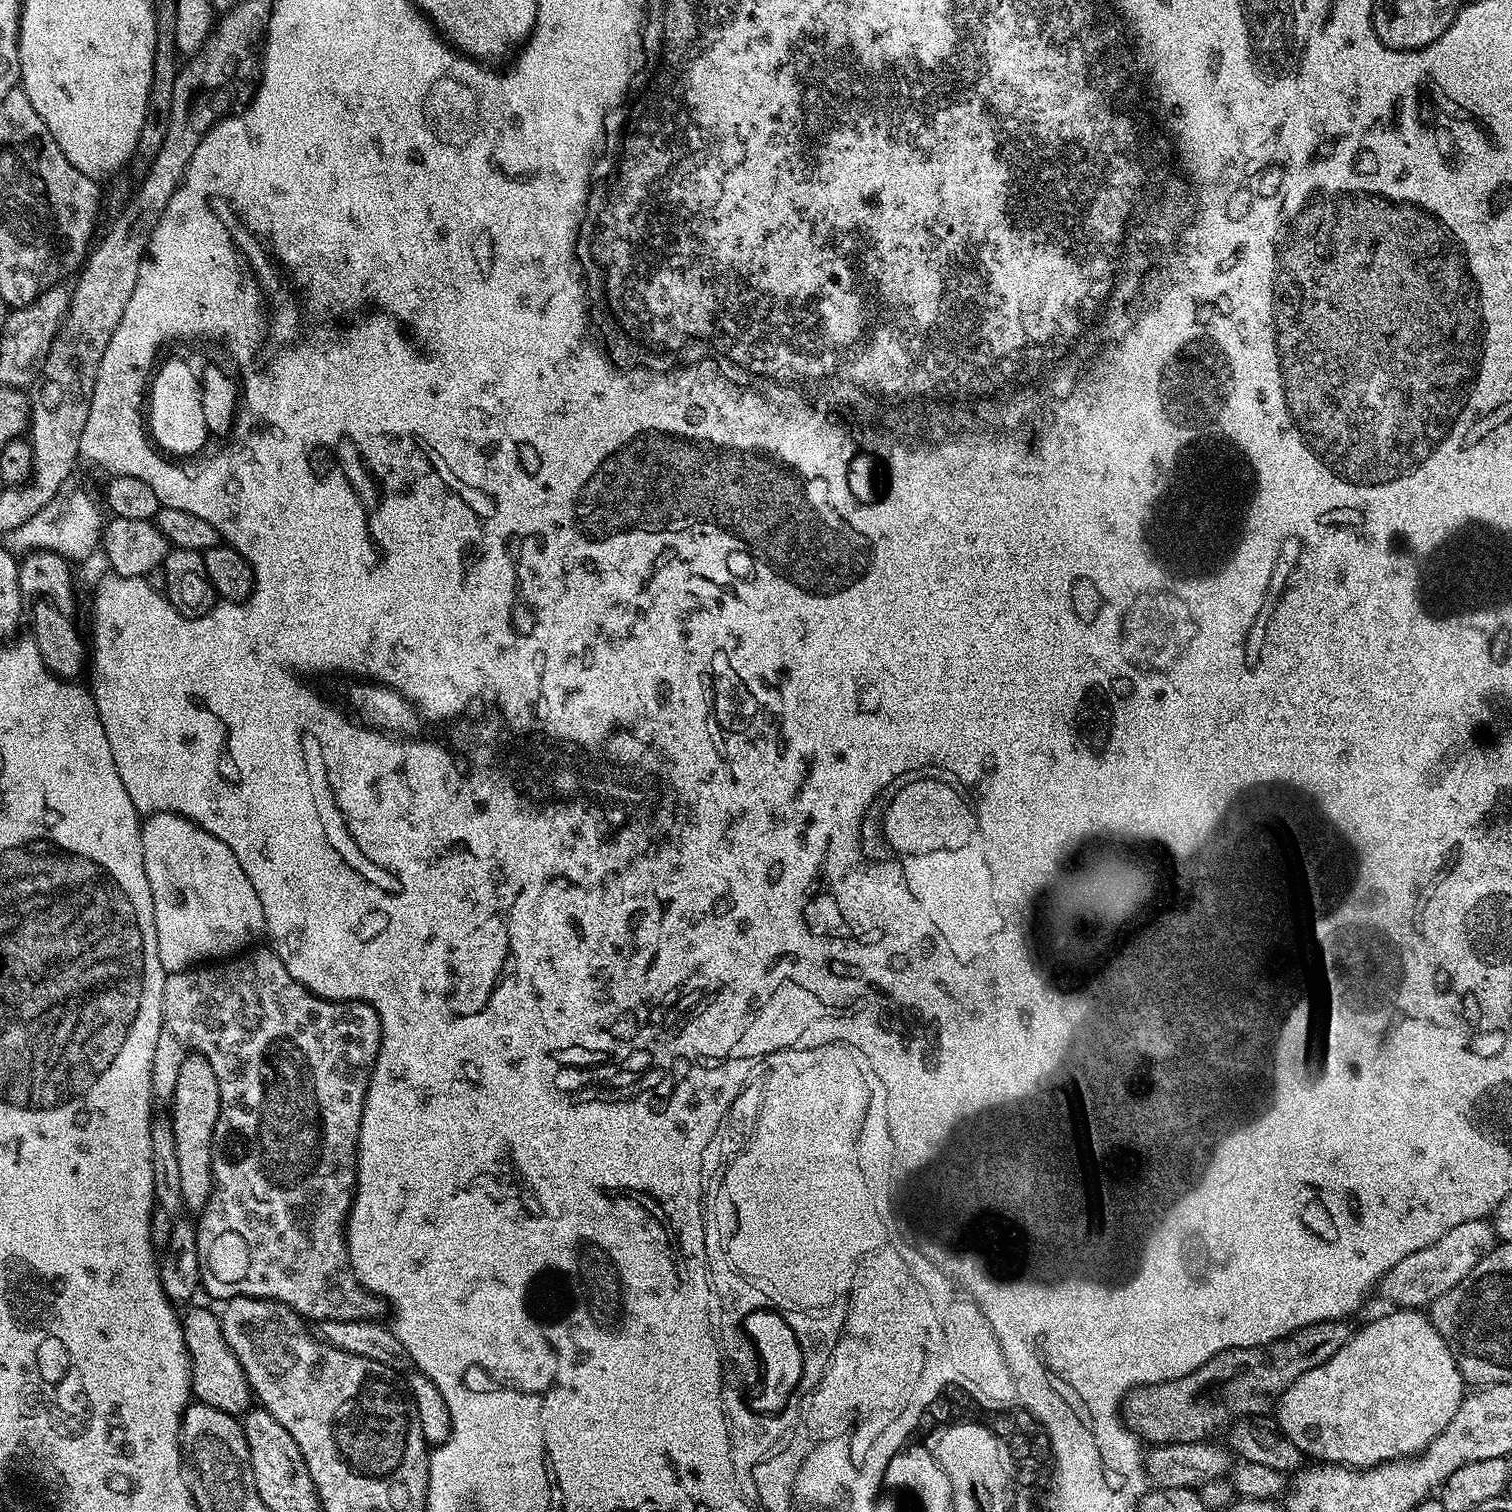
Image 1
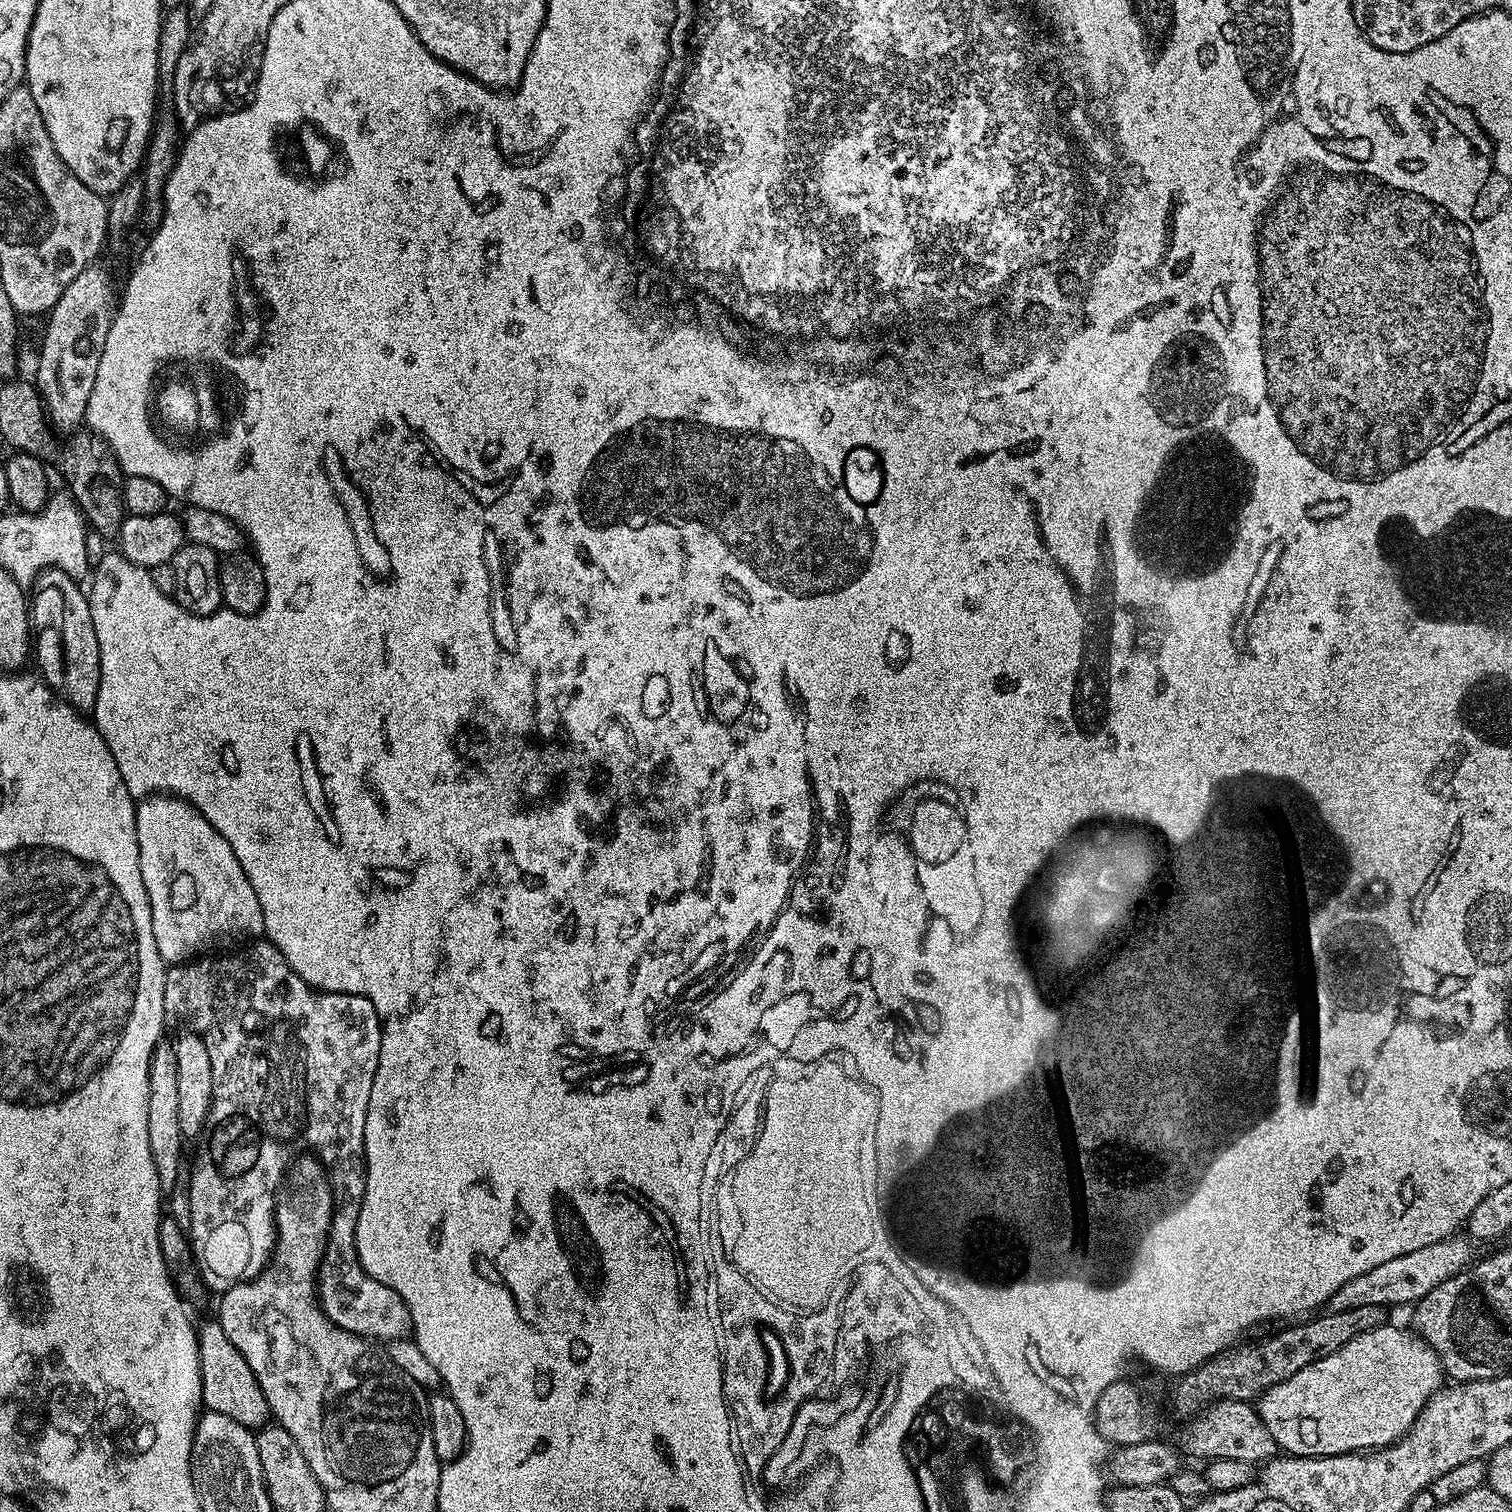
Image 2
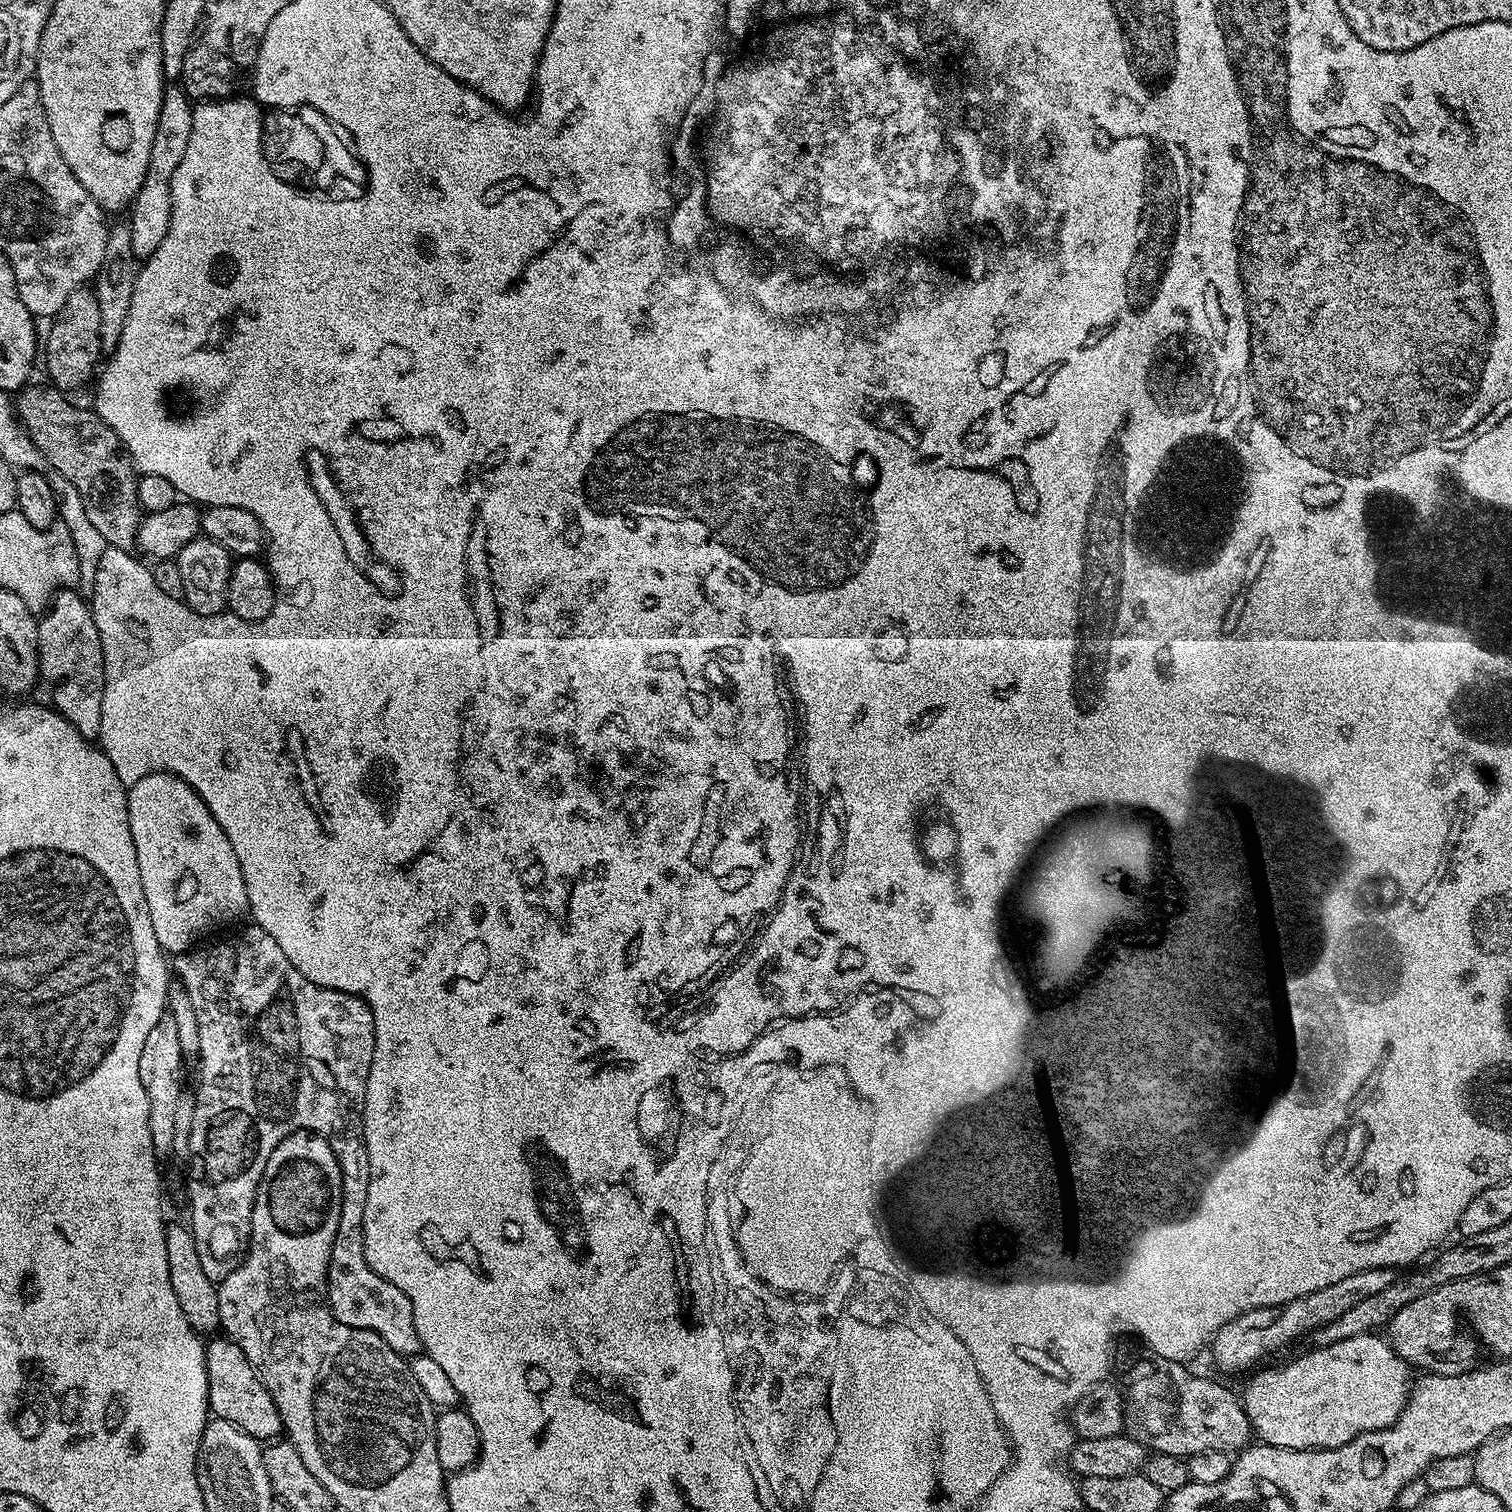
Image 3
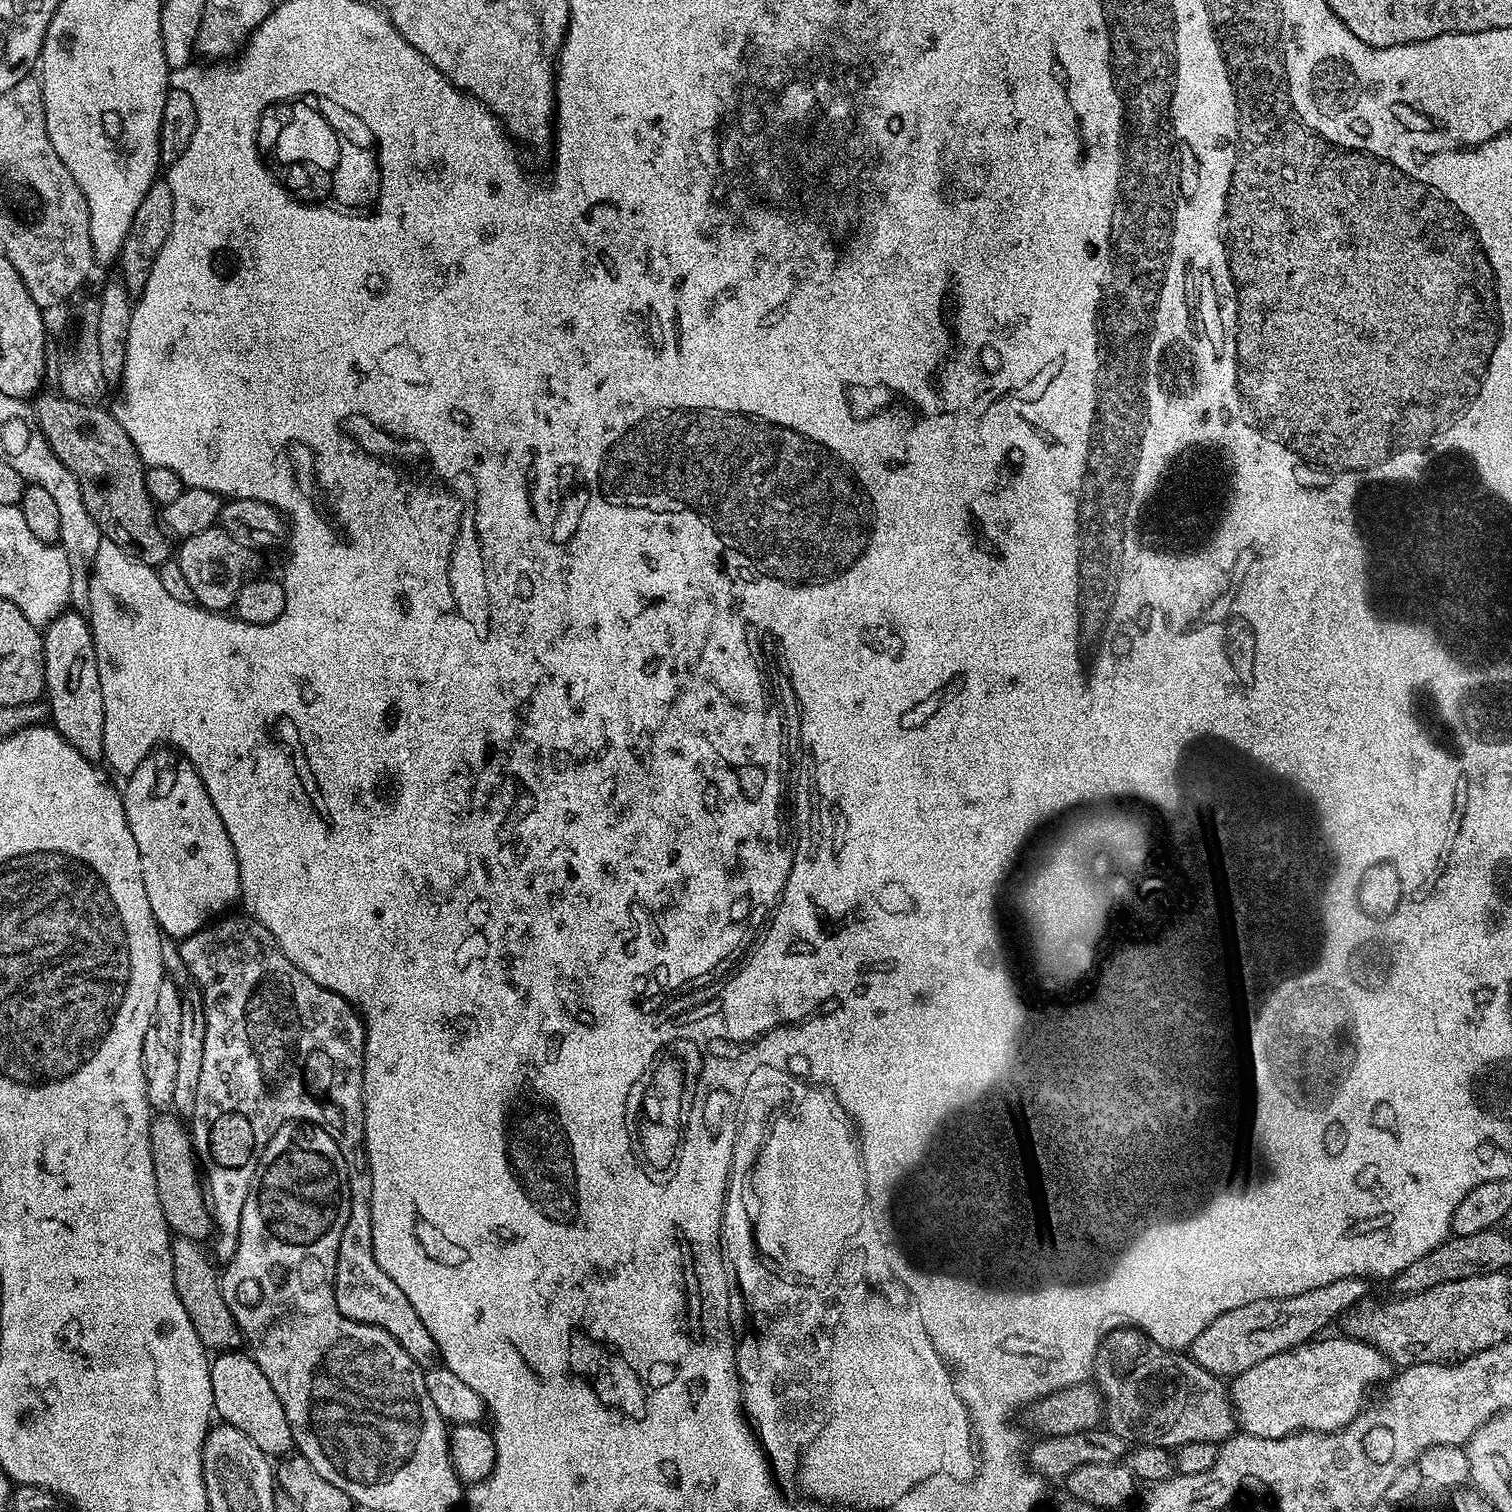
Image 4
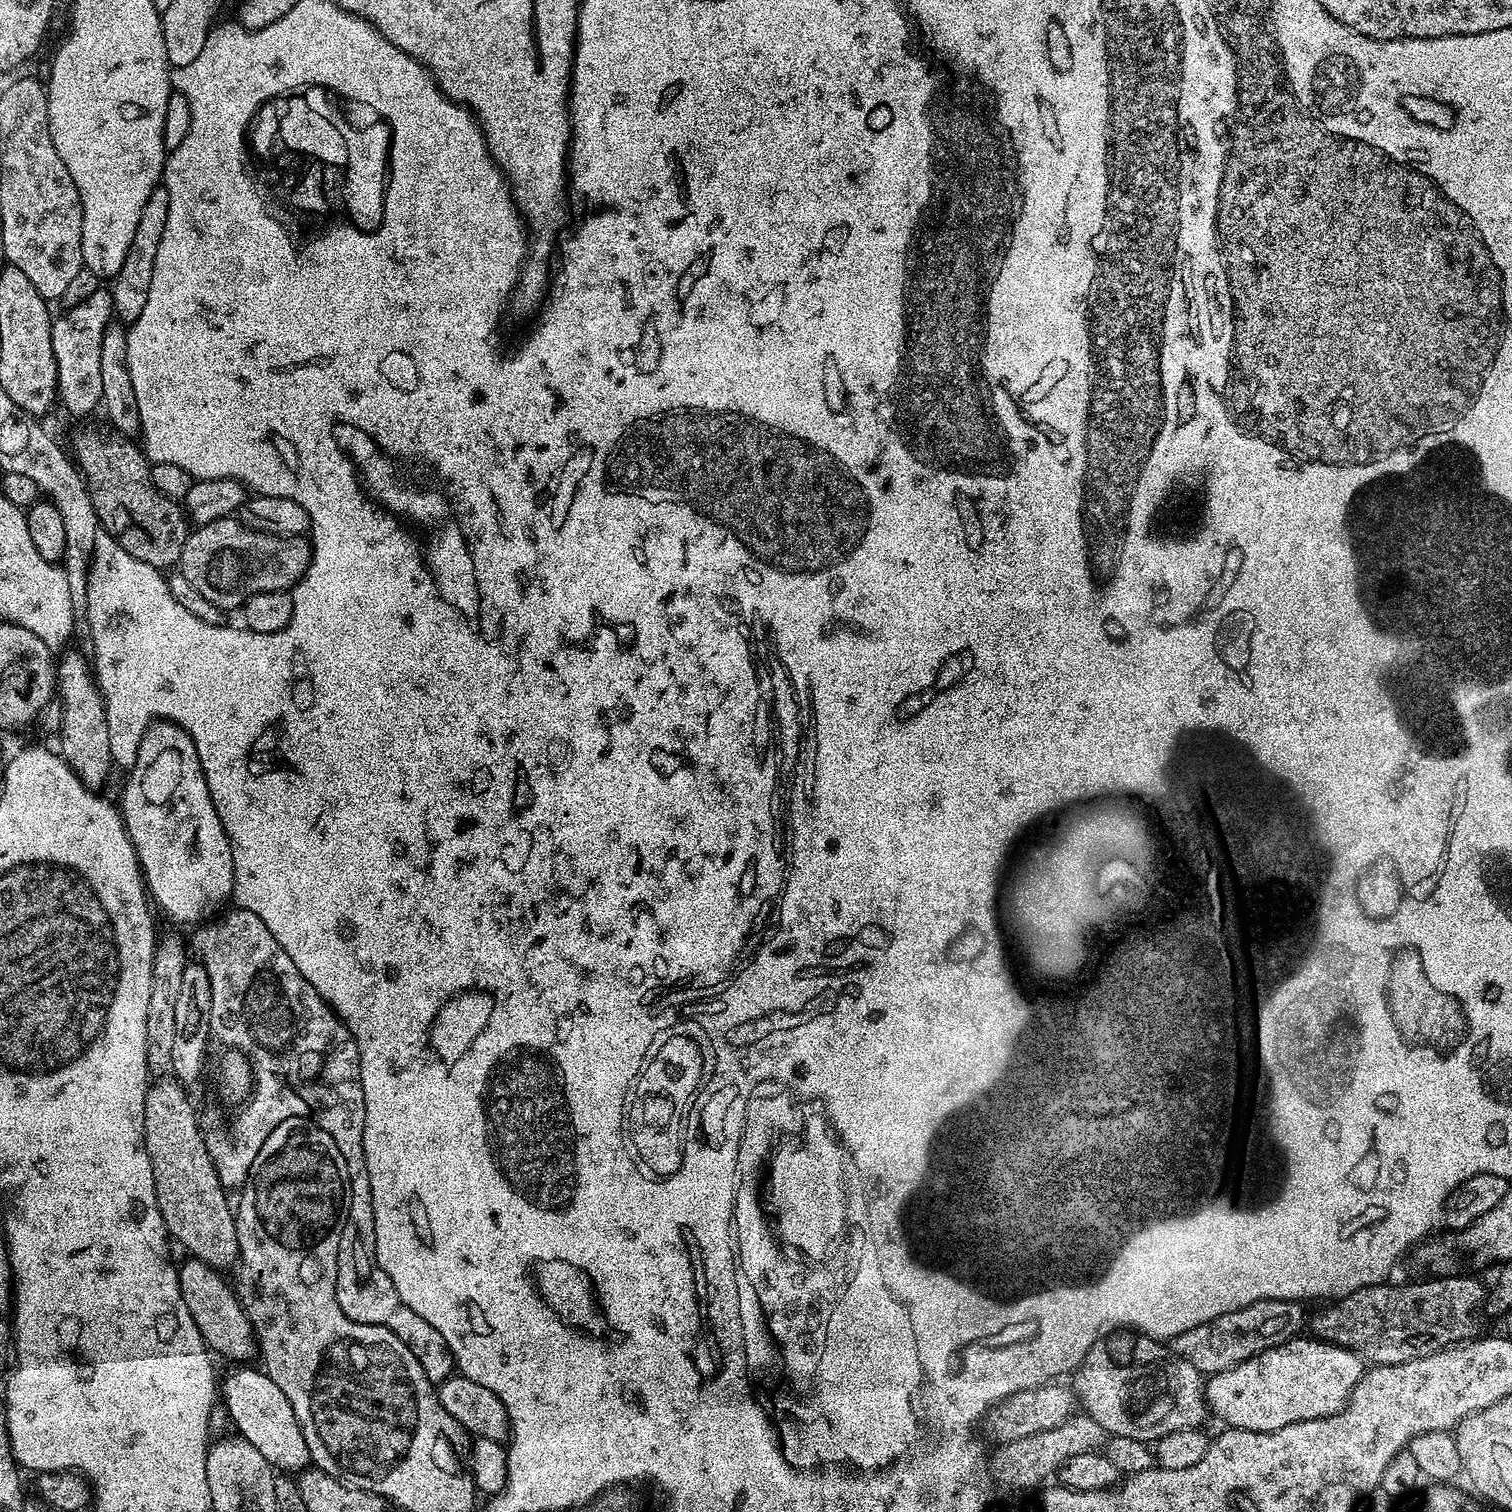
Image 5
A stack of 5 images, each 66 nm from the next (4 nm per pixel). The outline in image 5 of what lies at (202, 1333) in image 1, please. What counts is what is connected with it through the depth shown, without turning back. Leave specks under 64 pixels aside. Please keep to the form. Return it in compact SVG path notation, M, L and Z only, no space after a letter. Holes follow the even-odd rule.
M236 1366L225 1380L223 1377L222 1404L224 1400L224 1408L240 1439L250 1442L250 1446L254 1446L254 1450L258 1450L273 1469L280 1471L281 1468L284 1474L299 1474L310 1464L310 1450L306 1450L302 1426L298 1426L298 1418L294 1418L294 1410L290 1402L286 1402L282 1389L274 1386L263 1370L254 1367Z

